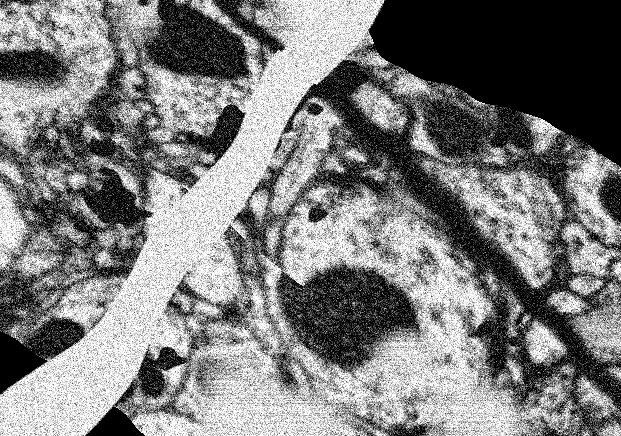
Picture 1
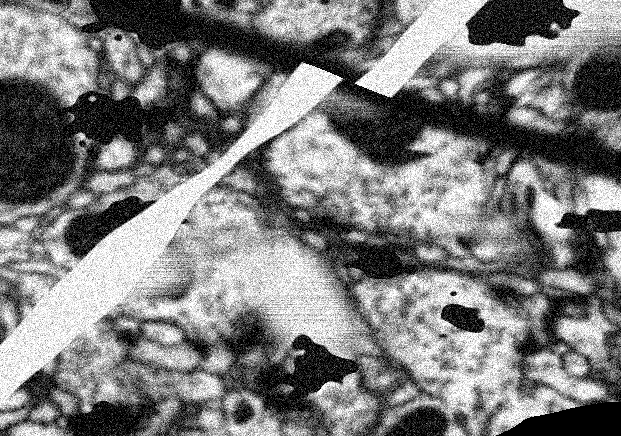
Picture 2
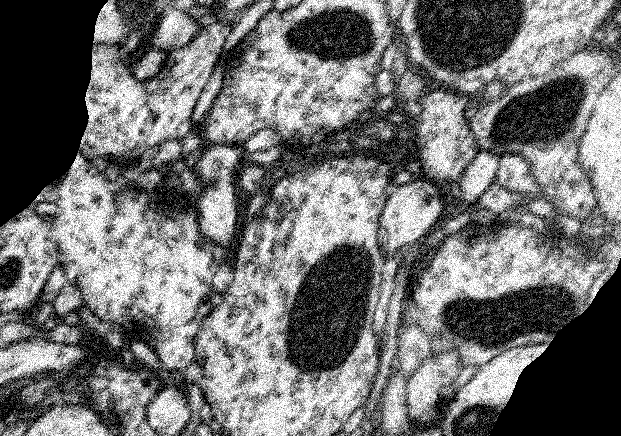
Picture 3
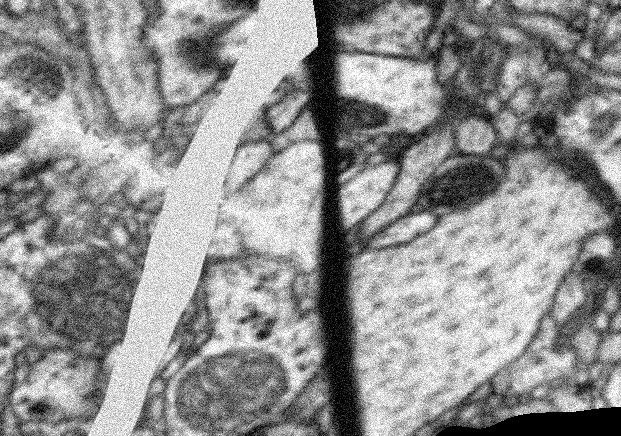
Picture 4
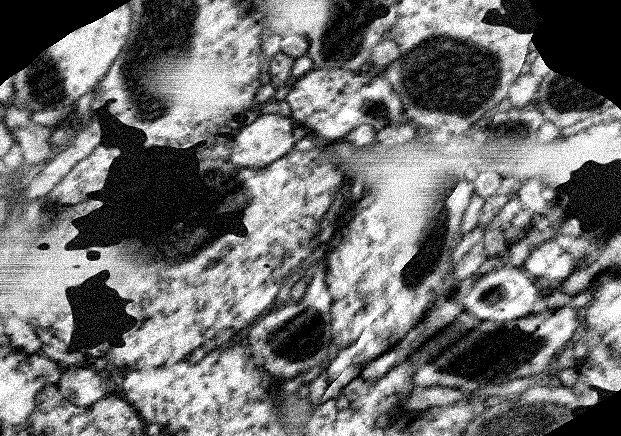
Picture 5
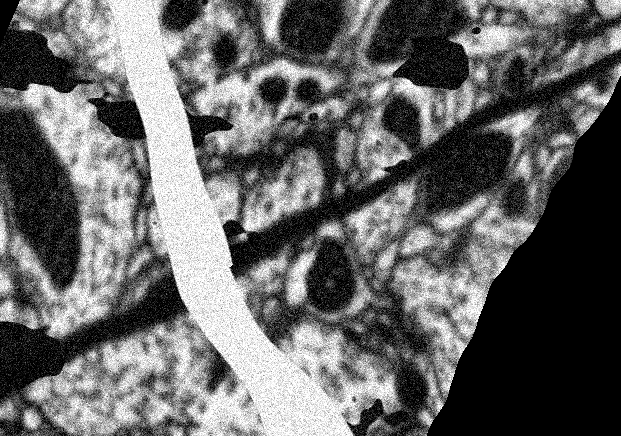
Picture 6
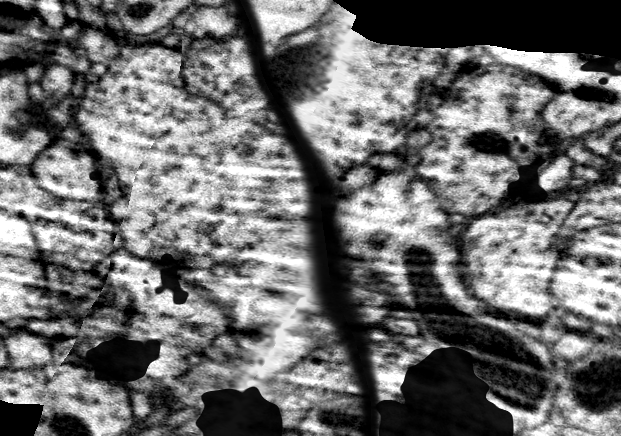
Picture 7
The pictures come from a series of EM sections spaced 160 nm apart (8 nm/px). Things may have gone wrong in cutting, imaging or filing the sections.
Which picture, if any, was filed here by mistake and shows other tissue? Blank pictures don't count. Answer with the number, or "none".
4

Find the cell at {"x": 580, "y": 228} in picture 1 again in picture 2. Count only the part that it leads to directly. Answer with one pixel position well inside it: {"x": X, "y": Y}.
{"x": 542, "y": 367}

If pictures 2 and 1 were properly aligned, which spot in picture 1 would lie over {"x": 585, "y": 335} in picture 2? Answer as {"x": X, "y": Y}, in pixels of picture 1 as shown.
{"x": 595, "y": 302}

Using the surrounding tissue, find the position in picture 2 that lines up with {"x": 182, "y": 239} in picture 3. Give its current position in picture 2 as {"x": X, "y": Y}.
{"x": 409, "y": 301}

